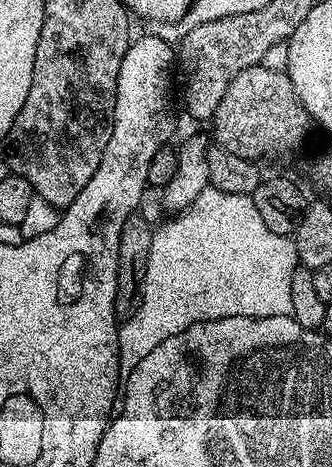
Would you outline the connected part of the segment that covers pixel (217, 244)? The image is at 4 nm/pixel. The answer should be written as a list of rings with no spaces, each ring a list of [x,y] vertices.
[[[208,185],[201,193],[201,197],[197,197],[197,201],[193,201],[193,205],[189,205],[174,217],[168,218],[162,225],[156,226],[154,233],[153,245],[149,245],[149,265],[145,265],[143,297],[139,300],[137,310],[128,319],[122,320],[119,328],[120,376],[126,377],[129,373],[133,373],[133,369],[139,364],[141,357],[145,357],[148,353],[153,353],[153,349],[157,349],[157,345],[161,345],[161,341],[181,333],[194,323],[200,323],[206,319],[237,317],[238,315],[241,317],[281,317],[282,315],[290,315],[293,309],[293,273],[295,268],[300,266],[299,254],[295,251],[295,241],[294,238],[281,233],[273,233],[273,229],[269,229],[269,225],[265,225],[264,219],[261,218],[261,213],[257,213],[257,205],[252,201],[251,196],[225,193],[221,189]]]

